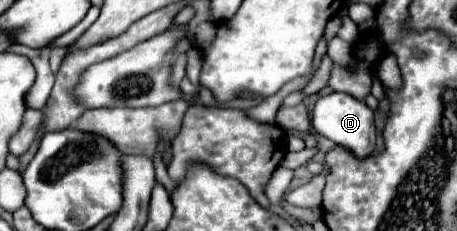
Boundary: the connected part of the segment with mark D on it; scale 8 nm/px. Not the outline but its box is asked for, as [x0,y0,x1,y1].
[311,92,375,158]

